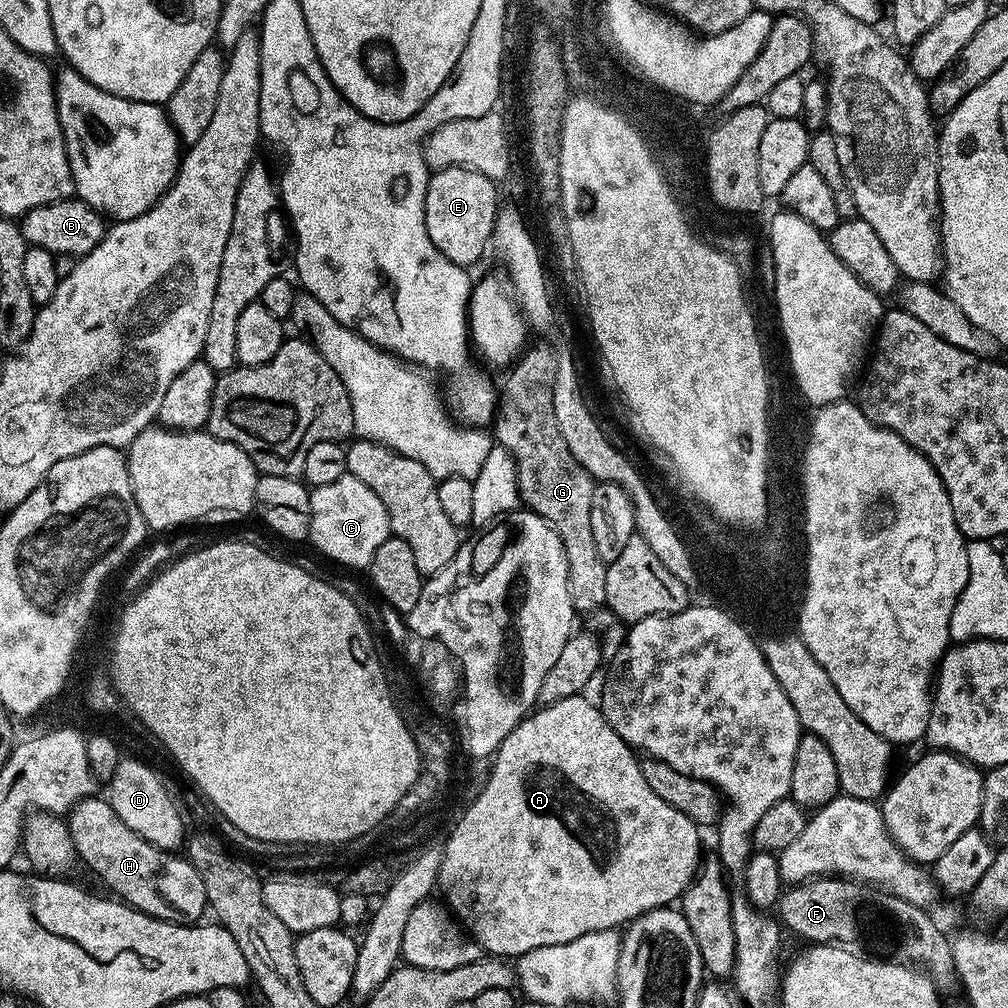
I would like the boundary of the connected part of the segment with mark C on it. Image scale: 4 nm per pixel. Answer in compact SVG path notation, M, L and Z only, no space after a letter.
M347 474L338 478L338 482L311 489L310 514L311 543L316 543L322 555L348 568L367 569L378 546L392 535L390 518L386 514L386 506L382 506L382 498L378 498L366 482L358 482L358 478Z

